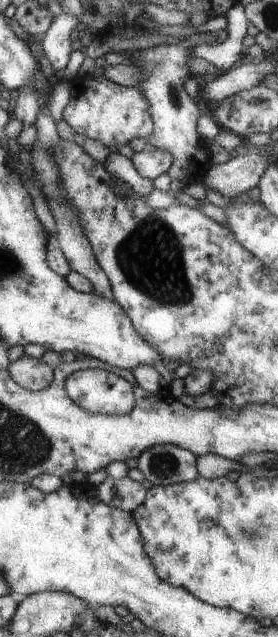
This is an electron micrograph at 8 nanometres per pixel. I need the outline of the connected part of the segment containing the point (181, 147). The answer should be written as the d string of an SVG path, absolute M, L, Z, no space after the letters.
M183 40L183 42L171 42L169 44L155 46L151 49L146 49L143 54L137 52L137 54L132 54L128 57L129 60L132 58L139 58L139 60L143 60L144 62L141 66L144 70L144 79L138 87L147 97L147 100L150 100L152 106L150 111L153 116L153 133L151 134L151 138L147 136L133 138L128 145L137 153L141 151L154 151L155 149L166 149L175 160L173 166L171 166L171 170L169 170L171 178L173 178L173 180L180 180L185 185L197 182L202 183L202 179L205 178L205 174L207 173L207 163L202 159L199 151L199 144L201 144L202 137L199 135L199 132L197 132L197 122L199 122L199 118L201 118L201 115L203 115L205 111L202 102L191 98L189 92L185 90L185 80L187 80L187 78L197 78L200 88L205 86L197 76L189 72L189 64L187 64L187 60L189 60L191 56L196 57L196 55L192 54L192 48L197 46L197 44L195 45L193 42L189 42L189 40Z

